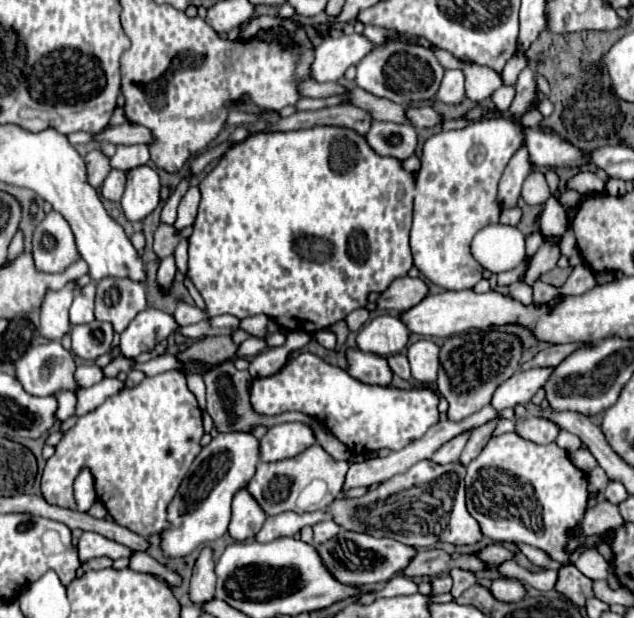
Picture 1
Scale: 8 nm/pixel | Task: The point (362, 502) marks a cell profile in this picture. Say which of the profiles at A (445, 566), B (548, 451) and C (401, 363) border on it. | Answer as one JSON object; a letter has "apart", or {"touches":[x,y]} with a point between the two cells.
{"A":{"touches":[425,547]},"B":{"touches":[467,507]},"C":"apart"}

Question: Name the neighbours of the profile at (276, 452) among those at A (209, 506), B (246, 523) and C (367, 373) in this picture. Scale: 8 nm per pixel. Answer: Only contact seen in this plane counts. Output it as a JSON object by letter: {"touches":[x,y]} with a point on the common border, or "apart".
{"A":{"touches":[259,450]},"B":"apart","C":"apart"}

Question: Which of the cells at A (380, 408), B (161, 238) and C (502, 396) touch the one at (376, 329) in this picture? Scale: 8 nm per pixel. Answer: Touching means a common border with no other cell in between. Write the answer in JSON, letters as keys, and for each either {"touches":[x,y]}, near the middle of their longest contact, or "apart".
{"A":"apart","B":"apart","C":"apart"}

